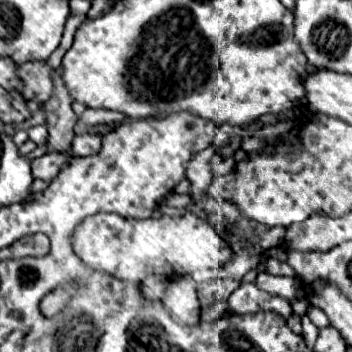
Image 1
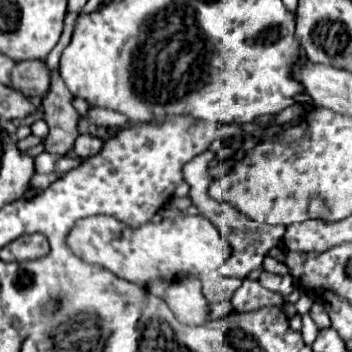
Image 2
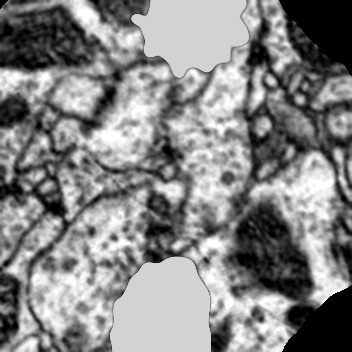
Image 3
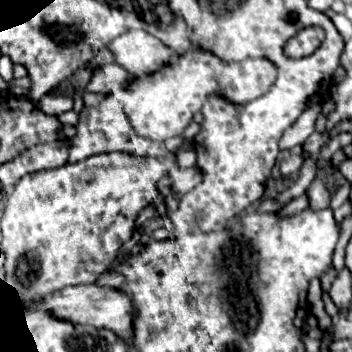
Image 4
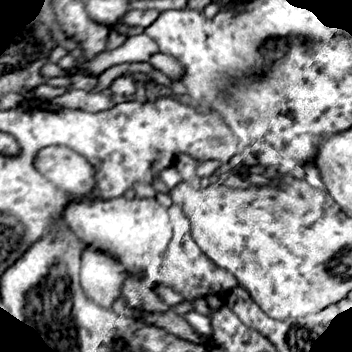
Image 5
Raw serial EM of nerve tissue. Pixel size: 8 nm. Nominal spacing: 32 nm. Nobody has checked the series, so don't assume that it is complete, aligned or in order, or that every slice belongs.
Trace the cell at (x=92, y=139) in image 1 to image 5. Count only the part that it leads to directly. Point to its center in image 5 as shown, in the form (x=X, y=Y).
(x=126, y=87)

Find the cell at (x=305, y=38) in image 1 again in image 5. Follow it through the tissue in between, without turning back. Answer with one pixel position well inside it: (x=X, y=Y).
(x=294, y=254)

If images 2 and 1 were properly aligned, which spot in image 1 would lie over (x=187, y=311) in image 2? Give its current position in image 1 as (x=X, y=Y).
(x=180, y=312)

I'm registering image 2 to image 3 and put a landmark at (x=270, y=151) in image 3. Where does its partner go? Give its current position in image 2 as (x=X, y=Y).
(x=98, y=123)

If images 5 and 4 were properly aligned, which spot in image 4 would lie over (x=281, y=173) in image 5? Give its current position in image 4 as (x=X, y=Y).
(x=135, y=255)

